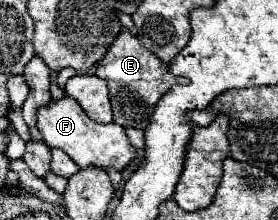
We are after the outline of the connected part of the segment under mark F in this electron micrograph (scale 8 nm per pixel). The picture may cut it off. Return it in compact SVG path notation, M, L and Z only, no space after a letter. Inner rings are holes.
M64 97L62 101L52 101L48 107L38 109L38 129L50 149L62 149L74 163L78 163L82 169L96 165L100 169L116 169L122 171L134 157L136 149L130 145L126 137L126 129L116 123L96 123L82 113L82 107L72 99Z

